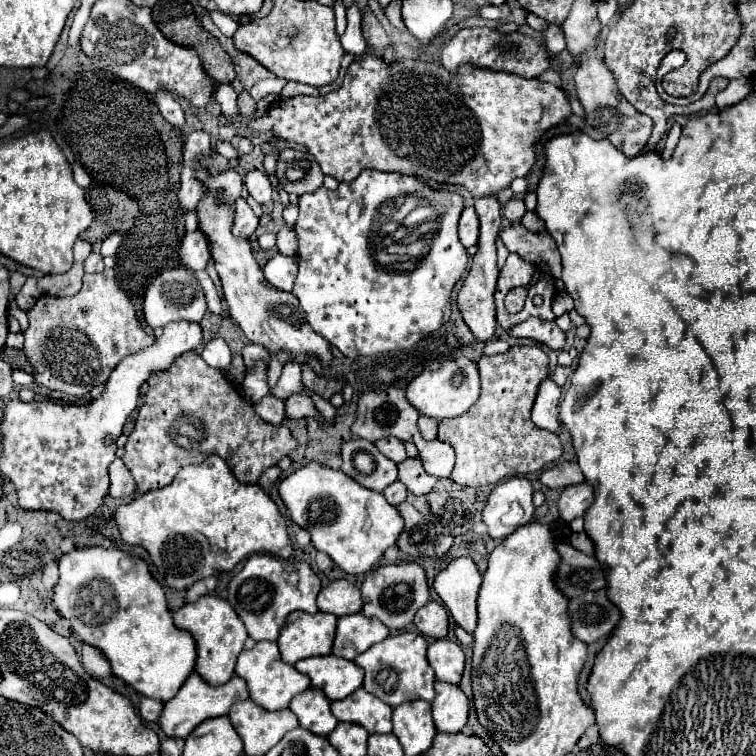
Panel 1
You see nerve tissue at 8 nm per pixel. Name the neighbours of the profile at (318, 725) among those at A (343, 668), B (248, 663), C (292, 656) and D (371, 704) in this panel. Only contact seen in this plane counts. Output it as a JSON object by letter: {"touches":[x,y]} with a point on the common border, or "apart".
{"A":{"touches":[322,691]},"B":{"touches":[297,695]},"C":"apart","D":{"touches":[332,712]}}

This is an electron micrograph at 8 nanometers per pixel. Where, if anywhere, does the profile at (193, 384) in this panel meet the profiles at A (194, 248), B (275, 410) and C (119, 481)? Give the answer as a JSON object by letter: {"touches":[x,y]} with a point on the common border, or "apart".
{"A":"apart","B":{"touches":[263,419]},"C":{"touches":[131,474]}}

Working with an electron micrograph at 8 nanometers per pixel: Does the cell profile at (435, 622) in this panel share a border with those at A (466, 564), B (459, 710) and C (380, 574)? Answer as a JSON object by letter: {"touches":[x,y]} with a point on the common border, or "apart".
{"A":{"touches":[443,605]},"B":"apart","C":{"touches":[417,611]}}

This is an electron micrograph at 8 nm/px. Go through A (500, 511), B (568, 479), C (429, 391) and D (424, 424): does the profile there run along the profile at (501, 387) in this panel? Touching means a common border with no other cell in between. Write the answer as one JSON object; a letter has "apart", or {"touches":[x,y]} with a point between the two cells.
{"A":{"touches":[509,477]},"B":{"touches":[549,465]},"C":{"touches":[473,403]},"D":{"touches":[437,428]}}

